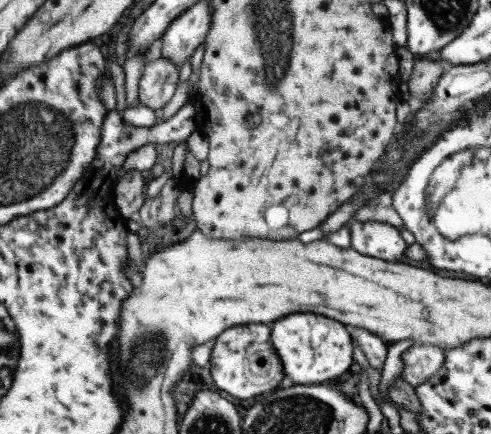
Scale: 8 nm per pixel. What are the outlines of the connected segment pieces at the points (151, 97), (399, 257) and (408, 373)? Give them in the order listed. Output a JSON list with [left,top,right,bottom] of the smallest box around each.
[[138,57,179,111],[348,220,407,262],[401,344,444,389]]

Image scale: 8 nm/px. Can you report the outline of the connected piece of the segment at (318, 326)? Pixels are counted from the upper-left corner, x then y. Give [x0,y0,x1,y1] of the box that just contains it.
[270,314,353,384]

